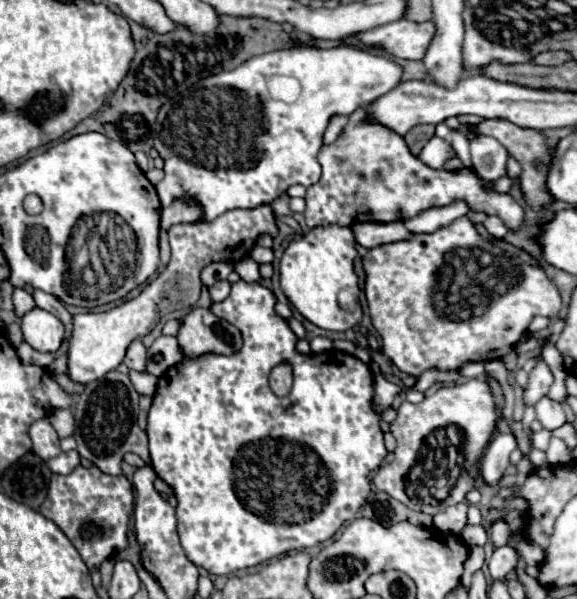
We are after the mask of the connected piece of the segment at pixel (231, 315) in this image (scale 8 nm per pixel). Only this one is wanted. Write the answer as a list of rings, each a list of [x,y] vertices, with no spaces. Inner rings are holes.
[[[240,280],[240,282],[232,284],[230,296],[224,302],[214,304],[212,312],[216,316],[228,320],[242,332],[242,338],[244,338],[242,350],[232,356],[206,354],[196,360],[182,360],[180,364],[172,366],[168,372],[164,372],[164,376],[160,376],[156,394],[152,398],[152,408],[148,412],[146,432],[148,432],[152,468],[158,474],[158,478],[162,478],[174,490],[174,496],[178,502],[176,518],[178,518],[180,544],[186,552],[186,558],[192,564],[206,568],[210,574],[232,574],[242,568],[258,566],[274,556],[280,556],[280,554],[286,554],[292,550],[304,550],[304,548],[310,548],[318,542],[332,538],[344,522],[356,518],[356,512],[360,510],[360,506],[366,502],[366,496],[370,494],[368,474],[370,474],[370,470],[376,470],[388,454],[384,448],[384,436],[380,430],[380,414],[376,414],[372,408],[374,380],[372,380],[370,368],[364,362],[360,362],[356,356],[344,354],[340,350],[330,350],[324,354],[298,354],[296,352],[296,334],[290,330],[288,322],[274,312],[274,304],[276,304],[276,296],[260,282],[248,284],[248,282]],[[284,360],[288,360],[292,364],[294,384],[292,384],[292,392],[288,396],[278,398],[270,390],[268,374],[276,364],[280,364]]]

